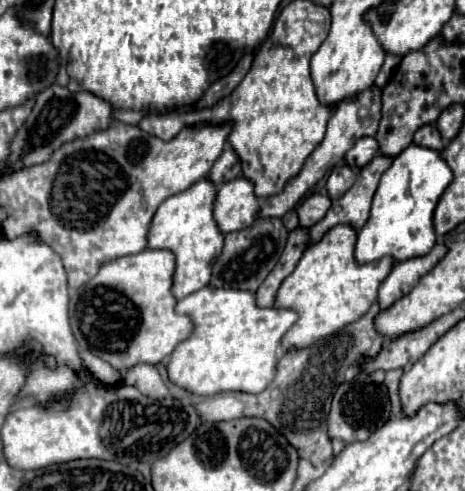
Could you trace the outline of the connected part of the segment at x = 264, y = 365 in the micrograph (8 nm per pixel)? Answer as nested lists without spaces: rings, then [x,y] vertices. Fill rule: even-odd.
[[[204,287],[176,305],[178,313],[190,315],[194,333],[172,351],[168,377],[176,385],[196,395],[216,395],[224,391],[260,393],[276,377],[278,347],[284,333],[294,325],[298,313],[292,309],[258,307],[256,293],[242,289]]]

